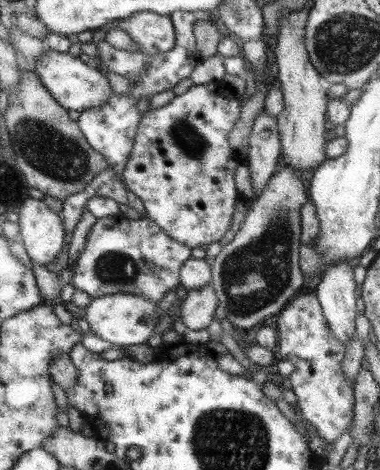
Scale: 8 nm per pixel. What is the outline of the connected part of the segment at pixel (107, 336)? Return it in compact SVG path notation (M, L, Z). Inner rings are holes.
M107 294L92 297L91 302L84 308L85 322L89 324L92 334L118 347L143 344L154 335L155 326L159 322L157 302L151 302L143 296L133 294Z

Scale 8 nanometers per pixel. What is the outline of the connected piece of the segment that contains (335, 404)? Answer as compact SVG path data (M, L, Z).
M314 292L305 293L288 301L283 310L278 313L275 330L277 335L275 357L291 362L295 368L287 378L291 383L291 391L296 396L297 413L301 413L301 416L317 430L317 434L325 442L333 442L351 424L355 400L353 385L347 383L341 373L341 359L345 356L345 348L329 330Z

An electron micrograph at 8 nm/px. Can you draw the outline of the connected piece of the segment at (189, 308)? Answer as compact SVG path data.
M211 280L196 292L187 292L177 311L186 330L203 330L213 319L213 312L218 310L217 296L213 292Z

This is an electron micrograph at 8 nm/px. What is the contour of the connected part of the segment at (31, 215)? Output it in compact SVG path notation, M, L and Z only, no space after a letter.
M31 197L25 198L16 211L18 219L18 237L23 241L23 247L27 256L33 262L52 268L51 260L59 253L64 241L64 227L62 218L58 212L54 212L43 200Z

